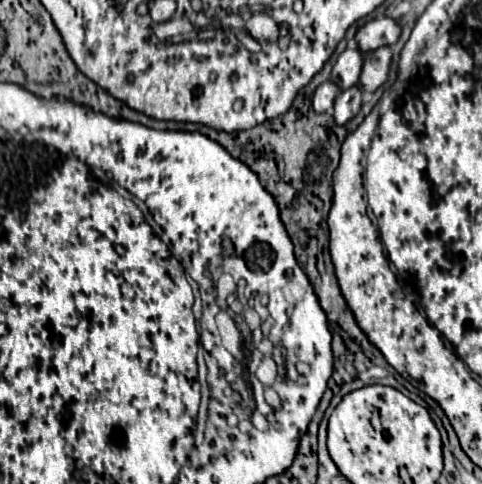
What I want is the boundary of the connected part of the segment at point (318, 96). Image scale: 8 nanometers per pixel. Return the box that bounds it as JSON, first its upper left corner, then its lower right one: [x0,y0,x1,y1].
[312,82,338,114]

